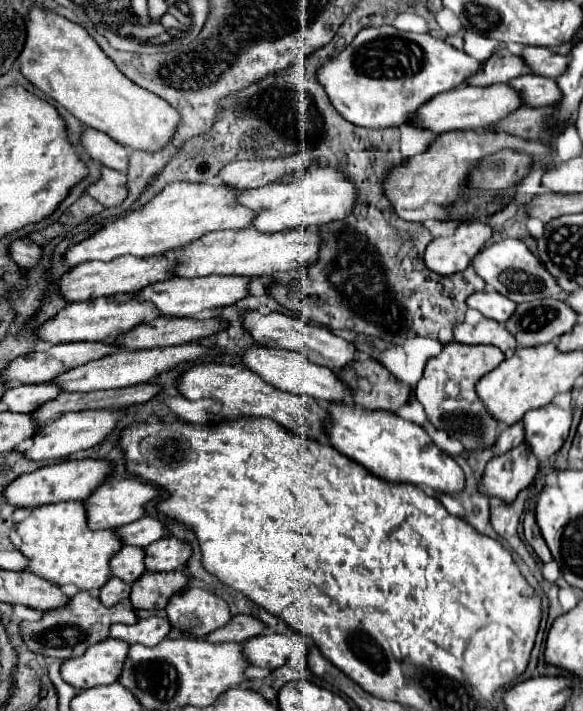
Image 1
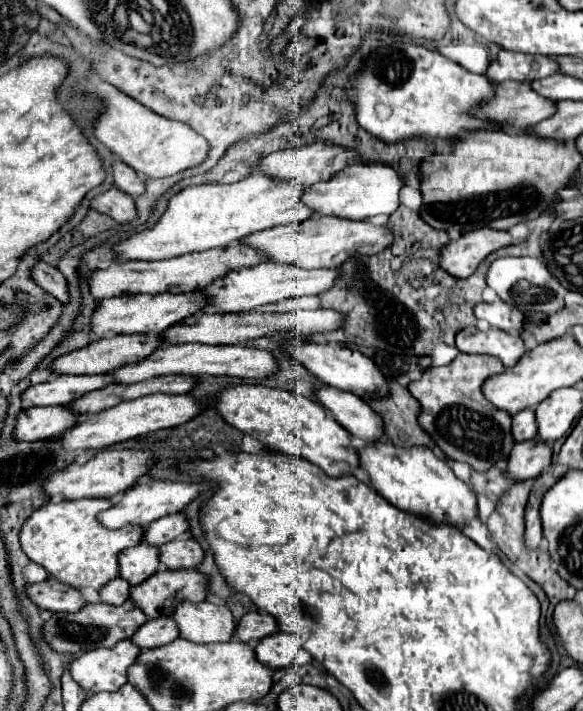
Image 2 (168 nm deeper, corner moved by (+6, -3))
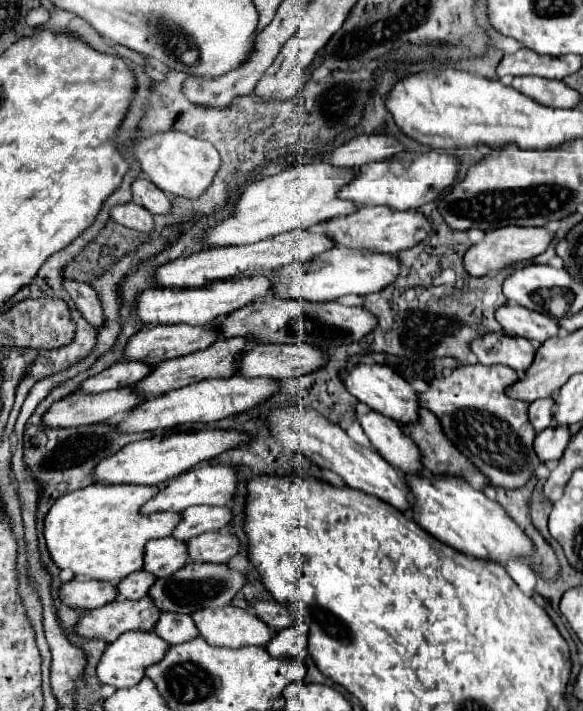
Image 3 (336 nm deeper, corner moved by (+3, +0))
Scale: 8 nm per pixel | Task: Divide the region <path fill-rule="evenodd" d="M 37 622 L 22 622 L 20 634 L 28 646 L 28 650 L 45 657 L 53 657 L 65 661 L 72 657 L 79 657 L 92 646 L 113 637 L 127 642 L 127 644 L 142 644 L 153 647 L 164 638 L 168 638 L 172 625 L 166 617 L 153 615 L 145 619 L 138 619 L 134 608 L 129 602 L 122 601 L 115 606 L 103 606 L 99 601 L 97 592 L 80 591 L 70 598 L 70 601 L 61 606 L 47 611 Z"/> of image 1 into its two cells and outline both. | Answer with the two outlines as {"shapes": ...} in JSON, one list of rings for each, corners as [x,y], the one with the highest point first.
{"shapes":[[[[80,591],[70,598],[70,601],[61,606],[47,611],[37,622],[22,622],[20,634],[28,646],[28,650],[45,657],[53,657],[65,661],[72,657],[79,657],[84,651],[92,646],[107,640],[110,637],[110,626],[112,624],[135,624],[138,616],[129,602],[122,601],[115,606],[103,606],[99,601],[97,592]]],[[[153,615],[145,619],[138,619],[135,624],[116,623],[110,626],[110,637],[120,639],[127,644],[142,644],[153,647],[164,638],[168,638],[172,625],[166,617]]]]}

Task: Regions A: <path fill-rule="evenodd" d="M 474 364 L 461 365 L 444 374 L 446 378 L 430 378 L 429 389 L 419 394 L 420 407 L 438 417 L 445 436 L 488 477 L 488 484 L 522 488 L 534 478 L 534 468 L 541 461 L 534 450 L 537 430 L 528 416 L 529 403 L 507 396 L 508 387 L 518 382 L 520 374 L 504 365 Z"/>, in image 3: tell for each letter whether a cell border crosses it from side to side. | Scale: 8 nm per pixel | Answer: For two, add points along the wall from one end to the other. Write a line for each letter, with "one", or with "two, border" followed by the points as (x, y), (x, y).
A: one

